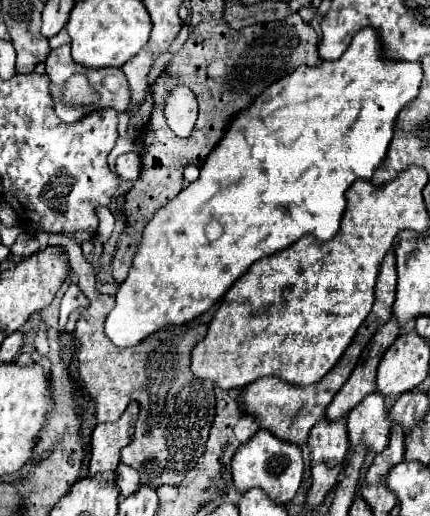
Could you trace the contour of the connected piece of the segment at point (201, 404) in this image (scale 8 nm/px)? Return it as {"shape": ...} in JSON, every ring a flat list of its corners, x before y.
{"shape":[[48,234,48,244,66,248,72,272,78,278,78,286,90,298,90,306,80,314,80,318,76,322,74,338,78,342,78,372,80,372,78,382,88,392,90,400,94,400,98,424,114,422,116,418,122,416,122,412,126,410,126,406,130,402,138,402,140,414,138,414,138,422,134,428,134,440,122,448,120,462,138,470,140,484,148,484,150,488,158,488,164,484,178,486,184,480,184,476,188,474,188,470,192,470,196,460,204,454,208,432,210,432,214,416,216,416,214,384,210,380,198,380,190,372,190,352,206,336,206,326,196,324,196,322,190,322,184,326,168,326,166,330,156,332,154,336,146,338,138,346,132,346,132,348,114,346,108,340,108,336,104,334,104,320,110,314,110,310,114,308,114,296,104,296,100,292,96,292,96,270,90,266,90,262,86,262,86,258,82,256,80,244,74,244,74,240,70,236]]}

